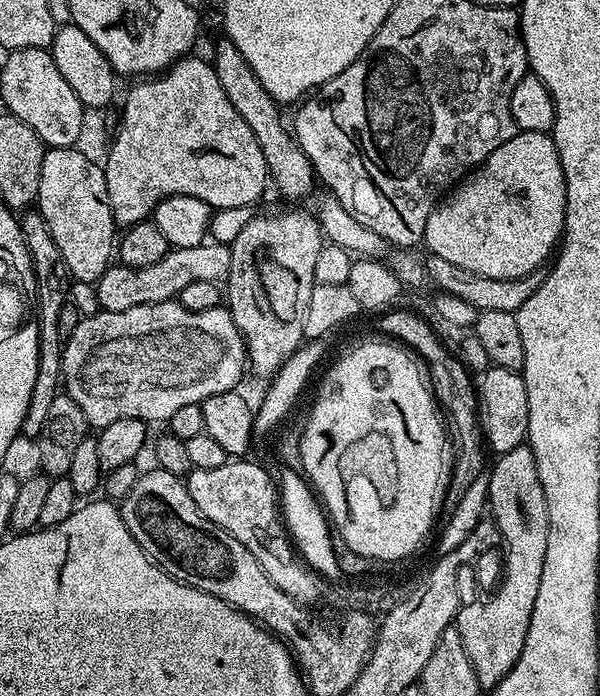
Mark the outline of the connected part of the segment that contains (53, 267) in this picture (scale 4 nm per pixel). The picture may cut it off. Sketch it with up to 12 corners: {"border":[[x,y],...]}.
{"border":[[40,211],[19,221],[36,275],[38,378],[20,431],[62,392],[66,269]]}

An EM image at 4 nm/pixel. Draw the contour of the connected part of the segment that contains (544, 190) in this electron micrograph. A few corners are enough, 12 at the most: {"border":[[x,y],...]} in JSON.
{"border":[[517,131],[441,199],[435,259],[522,278],[557,251],[551,135]]}

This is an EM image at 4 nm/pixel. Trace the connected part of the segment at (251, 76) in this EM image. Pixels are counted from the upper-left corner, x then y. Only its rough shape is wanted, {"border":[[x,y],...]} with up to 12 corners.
{"border":[[226,38],[210,56],[226,98],[254,130],[271,183],[304,196],[310,158],[281,105]]}

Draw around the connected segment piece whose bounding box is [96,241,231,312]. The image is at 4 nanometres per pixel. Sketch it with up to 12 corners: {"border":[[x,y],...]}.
{"border":[[231,247],[171,249],[152,266],[111,265],[103,311],[175,299],[192,282],[227,281]]}

